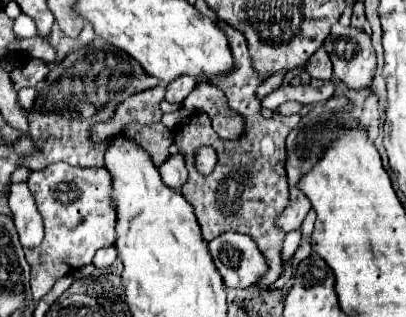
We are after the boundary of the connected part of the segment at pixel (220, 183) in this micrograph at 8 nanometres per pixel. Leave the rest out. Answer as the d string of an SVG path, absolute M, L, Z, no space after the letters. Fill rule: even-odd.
M220 22L220 26L224 28L224 32L228 36L236 68L234 68L234 72L230 72L218 80L218 88L226 94L230 108L234 108L238 114L242 114L246 118L246 128L238 140L228 142L228 140L222 140L218 134L214 134L210 116L198 112L186 126L176 130L174 144L186 152L186 166L190 172L188 182L182 186L182 196L194 206L194 214L198 218L198 224L202 228L202 236L206 242L214 240L222 232L242 232L242 234L252 236L258 250L266 254L266 262L268 262L268 272L264 274L264 278L260 278L260 282L256 282L256 286L266 288L272 282L276 282L282 272L280 248L282 248L282 240L286 234L276 230L274 218L288 206L290 192L288 192L286 170L284 170L286 136L290 134L290 130L294 126L298 126L300 116L298 114L280 116L278 112L274 112L272 120L264 120L260 116L260 100L254 96L256 88L260 86L260 80L252 68L246 38L236 28L232 28L224 22ZM264 136L272 136L272 140L274 140L276 150L272 152L272 156L262 154L262 150L260 150L260 140ZM200 146L212 146L218 154L218 164L212 170L212 174L208 174L208 176L200 174L196 170L196 166L192 164L196 150Z

